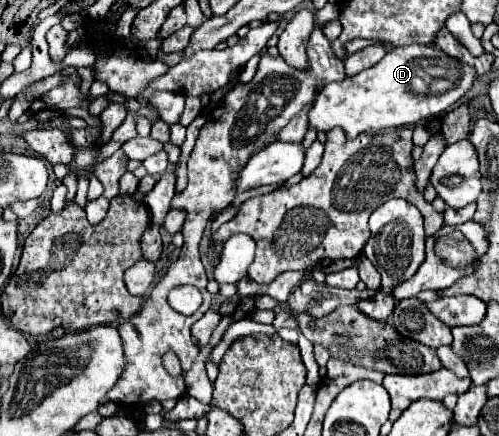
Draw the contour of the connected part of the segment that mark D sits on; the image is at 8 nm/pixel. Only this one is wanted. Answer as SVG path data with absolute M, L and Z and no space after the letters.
M408 45L408 47L394 47L390 49L380 63L360 71L358 75L346 77L340 83L328 83L314 99L312 109L308 111L308 129L316 133L328 133L334 127L342 127L348 139L354 139L360 133L378 133L384 129L396 129L406 125L416 125L432 115L442 115L450 111L464 93L472 87L476 71L454 57L448 57L444 51L428 45Z

